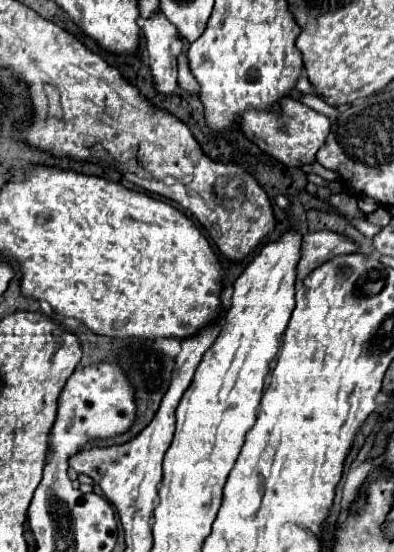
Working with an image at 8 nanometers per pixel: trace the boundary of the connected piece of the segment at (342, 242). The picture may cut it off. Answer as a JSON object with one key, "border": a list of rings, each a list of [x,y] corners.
{"border":[[[333,232],[305,234],[301,242],[301,258],[297,262],[297,284],[301,284],[323,262],[343,254],[351,254],[355,250],[357,250],[355,242]]]}

